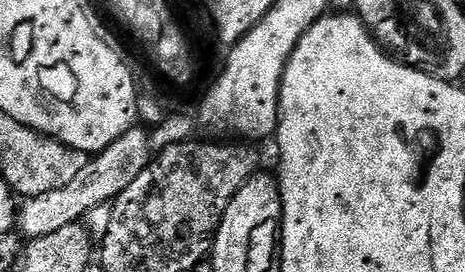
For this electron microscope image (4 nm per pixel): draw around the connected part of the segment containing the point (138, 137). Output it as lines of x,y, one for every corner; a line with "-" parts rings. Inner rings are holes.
132,127
125,131
125,135
121,135
121,139
117,139
117,143
94,154
87,165
77,171
77,176
70,183
65,183
65,187
49,191
45,195
26,198
17,213
18,232
27,239
49,235
60,227
69,227
86,218
87,213
98,205
110,206
115,198
121,195
121,191
125,191
125,187
129,187
129,183
133,183
133,179
137,179
137,175
145,171
145,167
151,164
152,160
153,150
148,130

